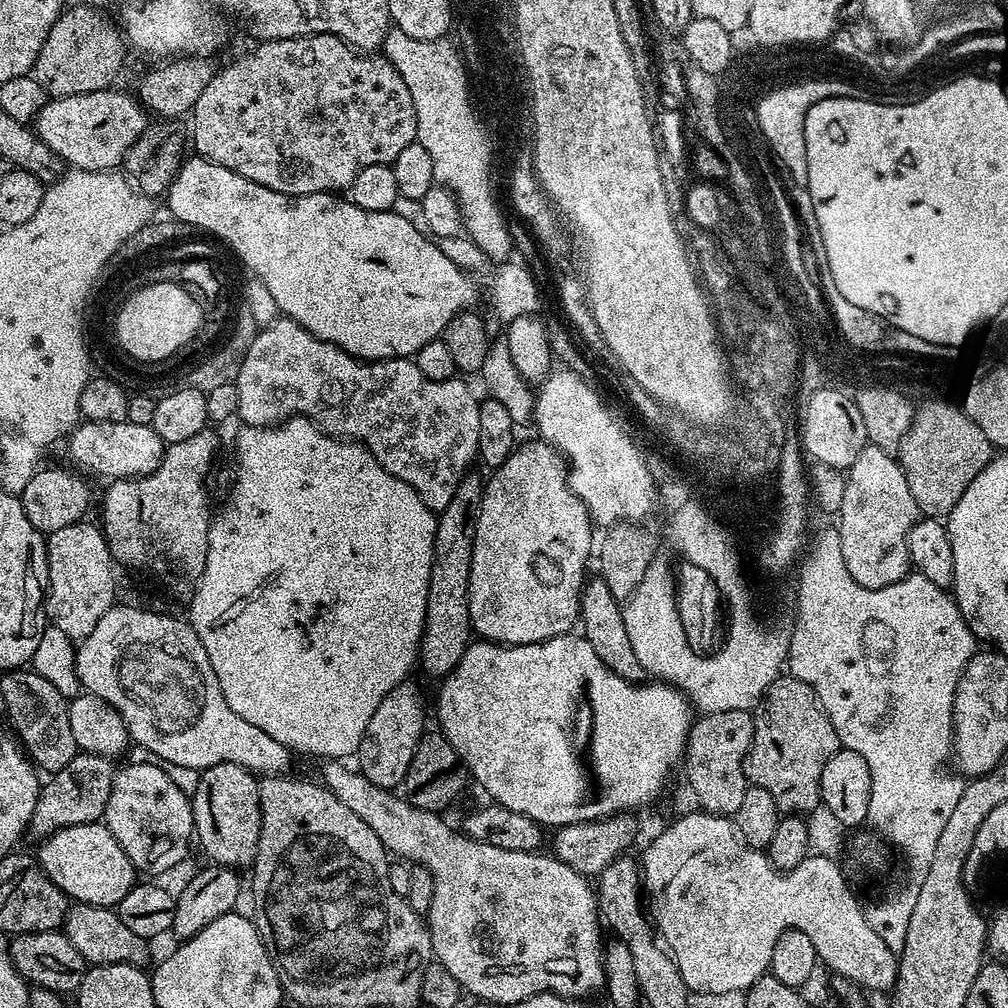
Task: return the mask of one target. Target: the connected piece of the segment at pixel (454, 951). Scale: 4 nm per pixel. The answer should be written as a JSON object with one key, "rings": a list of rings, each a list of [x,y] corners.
{"rings":[[[328,760],[325,765],[322,783],[324,787],[336,795],[338,802],[343,802],[347,808],[354,810],[354,814],[358,814],[358,818],[362,818],[362,822],[366,822],[366,826],[370,826],[370,830],[374,830],[374,834],[378,834],[378,838],[384,843],[389,853],[401,861],[415,862],[430,870],[430,874],[434,878],[434,898],[430,902],[430,910],[426,914],[426,923],[428,932],[432,936],[432,955],[442,966],[450,970],[450,973],[457,979],[460,987],[468,996],[477,996],[478,999],[489,1000],[492,1004],[511,1006],[514,1002],[522,1002],[526,998],[537,996],[543,992],[553,992],[569,998],[585,998],[584,996],[590,995],[591,992],[601,991],[604,988],[605,941],[600,940],[602,917],[596,903],[593,885],[585,876],[578,874],[578,870],[566,866],[566,862],[556,859],[555,855],[543,856],[543,851],[540,850],[519,852],[518,850],[502,850],[502,846],[486,846],[486,842],[478,842],[474,838],[465,836],[463,831],[456,829],[455,832],[443,820],[445,818],[443,815],[422,810],[418,806],[414,806],[403,795],[387,788],[374,786],[374,782],[370,782],[370,778],[366,778],[363,772],[355,767],[352,767],[353,769],[347,768],[347,763],[338,760]]]}

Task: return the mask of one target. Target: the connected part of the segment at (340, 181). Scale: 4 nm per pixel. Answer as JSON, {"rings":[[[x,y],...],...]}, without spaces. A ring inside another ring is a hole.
{"rings":[[[334,34],[295,36],[289,40],[265,40],[255,46],[257,48],[253,52],[230,61],[224,69],[221,67],[216,70],[191,108],[190,144],[191,147],[196,147],[195,155],[201,156],[203,160],[209,160],[218,166],[226,166],[226,170],[234,170],[234,174],[242,174],[242,178],[250,178],[250,182],[258,182],[258,186],[278,190],[287,196],[301,196],[315,192],[340,194],[351,189],[354,178],[358,178],[358,174],[362,174],[366,166],[392,165],[394,158],[398,158],[401,150],[406,150],[406,146],[417,143],[414,98],[410,98],[410,90],[406,90],[406,82],[402,82],[402,74],[394,70],[387,56],[361,54],[352,45]]]}

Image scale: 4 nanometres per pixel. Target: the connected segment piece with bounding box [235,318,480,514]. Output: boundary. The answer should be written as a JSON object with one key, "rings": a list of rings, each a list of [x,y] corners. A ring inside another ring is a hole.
{"rings":[[[277,318],[263,325],[259,329],[259,332],[257,332],[254,342],[251,343],[249,350],[246,351],[245,358],[242,360],[242,366],[238,370],[235,385],[238,390],[238,416],[239,419],[244,419],[243,423],[247,427],[270,428],[283,425],[285,420],[289,420],[294,415],[299,414],[305,416],[320,431],[328,433],[329,436],[343,438],[349,442],[364,445],[368,449],[368,453],[386,471],[394,474],[398,478],[402,478],[402,482],[409,484],[420,495],[422,502],[426,502],[426,506],[431,512],[439,514],[442,510],[446,510],[446,506],[450,506],[450,498],[454,498],[454,490],[458,490],[458,484],[462,482],[464,476],[468,475],[478,456],[478,410],[480,409],[480,400],[460,380],[463,379],[453,378],[443,380],[442,382],[434,382],[430,378],[426,378],[426,374],[422,374],[422,370],[418,370],[415,359],[412,358],[401,358],[398,360],[359,360],[350,354],[346,354],[346,350],[342,350],[338,346],[334,346],[325,340],[320,340],[314,334],[310,334],[310,330],[298,326],[298,322],[287,318]]]}

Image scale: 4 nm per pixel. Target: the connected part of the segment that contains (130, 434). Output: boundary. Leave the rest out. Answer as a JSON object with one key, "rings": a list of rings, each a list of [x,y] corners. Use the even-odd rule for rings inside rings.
{"rings":[[[84,420],[72,429],[68,440],[68,452],[84,468],[108,476],[112,480],[127,480],[129,476],[145,476],[155,472],[164,457],[165,443],[151,424],[138,426],[127,420],[122,422],[94,422]]]}

